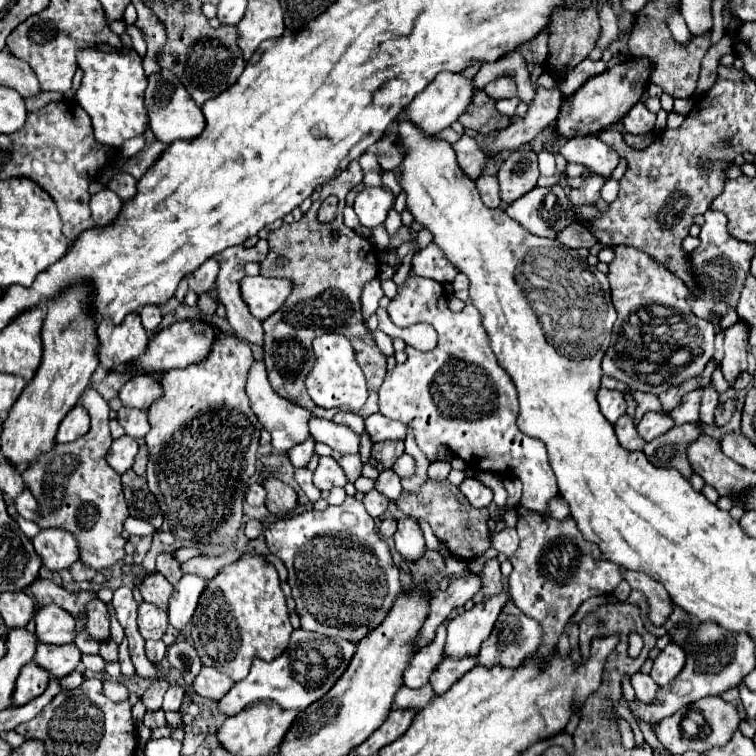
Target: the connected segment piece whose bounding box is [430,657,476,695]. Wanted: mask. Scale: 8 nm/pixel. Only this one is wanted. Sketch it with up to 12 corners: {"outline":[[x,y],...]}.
{"outline":[[476,657],[448,659],[430,675],[436,695],[448,691]]}

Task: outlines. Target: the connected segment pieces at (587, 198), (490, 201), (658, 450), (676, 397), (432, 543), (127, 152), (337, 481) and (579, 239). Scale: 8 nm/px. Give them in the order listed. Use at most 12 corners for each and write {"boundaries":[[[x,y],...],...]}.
{"boundaries":[[[586,175],[582,187],[568,195],[574,205],[594,205],[606,179]],[[482,175],[476,181],[482,203],[500,207],[498,179]],[[700,423],[672,427],[644,455],[656,467],[678,469],[686,479],[692,467],[686,447],[702,433]],[[688,379],[678,387],[670,387],[660,393],[662,413],[680,403],[688,391],[696,389],[698,379]],[[421,518],[417,521],[423,530],[426,547],[439,550],[440,542]],[[143,136],[132,138],[121,147],[127,157],[136,155],[145,145]],[[320,457],[314,485],[320,491],[344,487],[346,479],[332,457]],[[570,223],[556,239],[572,249],[596,245],[582,225]]]}

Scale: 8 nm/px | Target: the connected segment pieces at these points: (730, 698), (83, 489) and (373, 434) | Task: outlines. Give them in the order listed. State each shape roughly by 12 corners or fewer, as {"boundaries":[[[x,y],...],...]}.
{"boundaries":[[[738,687],[722,693],[722,697],[726,703],[738,709],[740,719],[746,721],[744,715],[744,707],[740,703],[738,697]],[[80,405],[92,429],[56,443],[22,479],[38,527],[72,533],[80,561],[102,571],[124,557],[130,513],[104,459],[110,407]],[[380,413],[366,417],[372,443],[406,439],[406,427]]]}

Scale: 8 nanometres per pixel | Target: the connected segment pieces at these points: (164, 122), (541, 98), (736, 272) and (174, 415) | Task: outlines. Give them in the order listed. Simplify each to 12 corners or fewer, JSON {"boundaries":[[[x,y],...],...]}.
{"boundaries":[[[148,75],[144,105],[158,141],[194,139],[202,109],[182,81]],[[538,89],[524,119],[502,129],[488,157],[530,143],[556,121],[558,89]],[[710,209],[690,253],[702,295],[688,301],[714,321],[736,307],[754,245]],[[252,351],[166,371],[146,479],[178,539],[230,549],[262,425]]]}

